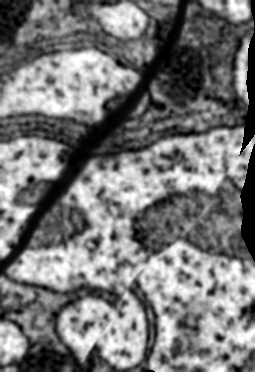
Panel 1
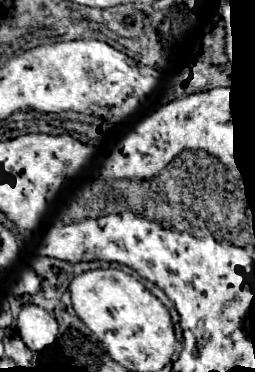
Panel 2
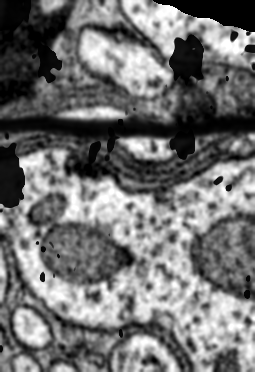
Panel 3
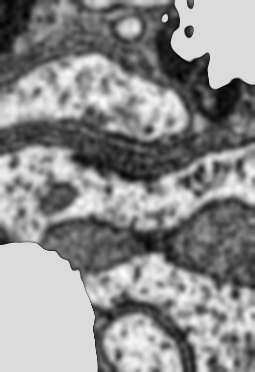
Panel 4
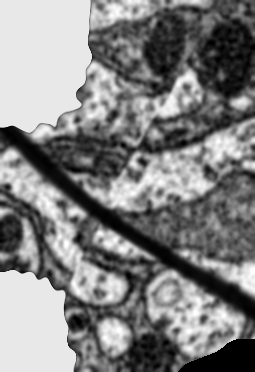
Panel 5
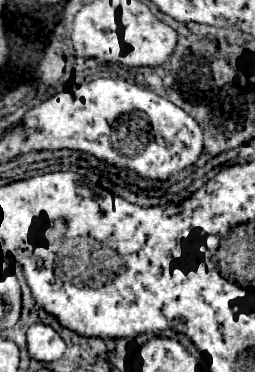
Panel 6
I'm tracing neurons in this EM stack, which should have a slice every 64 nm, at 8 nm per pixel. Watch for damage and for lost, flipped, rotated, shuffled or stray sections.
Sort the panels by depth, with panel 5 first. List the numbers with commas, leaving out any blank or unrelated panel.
5, 2, 4, 1, 3, 6

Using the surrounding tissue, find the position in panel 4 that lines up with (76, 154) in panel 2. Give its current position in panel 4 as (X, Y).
(71, 158)

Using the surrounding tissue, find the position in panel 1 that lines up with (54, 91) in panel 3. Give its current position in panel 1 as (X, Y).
(38, 43)

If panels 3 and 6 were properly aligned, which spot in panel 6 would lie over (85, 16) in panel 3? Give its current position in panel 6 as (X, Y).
(81, 4)

